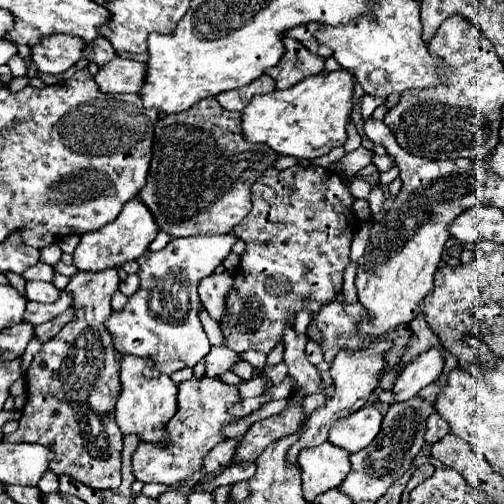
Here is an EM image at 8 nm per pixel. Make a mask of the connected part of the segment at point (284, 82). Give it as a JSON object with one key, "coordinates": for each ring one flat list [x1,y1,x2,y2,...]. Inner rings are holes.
{"coordinates":[[285,37,283,45,287,45,287,53,283,53,283,61,275,65,275,69,267,69,267,75,275,81,277,89,293,87,309,75,317,75,325,67,325,59,307,51,299,41]]}

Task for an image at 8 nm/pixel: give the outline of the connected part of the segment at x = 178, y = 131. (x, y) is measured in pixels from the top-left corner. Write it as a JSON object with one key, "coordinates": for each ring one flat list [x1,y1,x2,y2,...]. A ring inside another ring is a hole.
{"coordinates":[[207,97,207,101,197,101,191,109,187,109,183,113,159,117,159,121,155,123,153,157,151,157,147,181,145,181,145,185,143,185,143,189,139,191,137,197,147,205,147,209,151,209,151,215,155,217,155,221,159,221,159,231,165,231,173,239,191,237,191,235,209,235,209,233,231,233,233,227,239,225,239,221,251,209,251,181,255,181,265,169,269,169,275,159,277,159,277,153,271,153,271,149,267,145,259,145,259,143,255,145,255,143,249,143,249,141,243,139,243,135,241,135,241,113,239,111,227,111,227,109,219,107,219,103,213,97]]}

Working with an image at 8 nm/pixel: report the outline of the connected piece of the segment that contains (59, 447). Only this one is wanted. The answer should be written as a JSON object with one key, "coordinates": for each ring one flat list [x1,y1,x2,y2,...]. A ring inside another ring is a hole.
{"coordinates":[[107,269,107,271,101,271,101,273,77,273,71,277,71,281,67,283,65,291,67,295,73,297,73,309,75,309,75,317,61,329,61,333,57,335,61,341,47,341,41,351,35,355,27,375,25,375,25,381,27,381,27,403,23,407,23,415,19,419,19,429,11,435,5,435,3,441,7,443,39,443,39,445,45,445,49,449,53,449,55,453,55,459,51,459,51,471,55,471,57,475,69,475,77,481,81,481,83,485,91,487,91,489,115,489,119,483,121,483,121,447,123,447,123,435,119,431,119,427,115,425,115,401,119,397,119,361,121,361,121,353,113,347,113,341,111,341,111,335,107,333,103,321,111,315,111,297,113,293,117,291,119,287,119,277,117,277,117,269]]}

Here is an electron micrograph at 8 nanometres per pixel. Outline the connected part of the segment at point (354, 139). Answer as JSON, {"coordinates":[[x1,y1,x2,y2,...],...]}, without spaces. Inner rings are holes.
{"coordinates":[[349,117,349,123,347,123,347,141,345,141,343,149,349,153,349,151,355,151,359,145,361,145,361,137,359,137,359,133,357,133,351,117]]}

